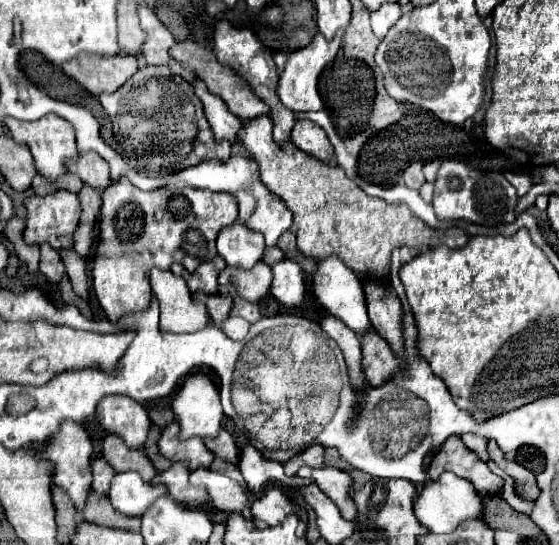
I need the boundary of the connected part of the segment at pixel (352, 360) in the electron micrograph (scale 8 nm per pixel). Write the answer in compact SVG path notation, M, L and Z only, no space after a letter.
M325 316L321 320L321 328L339 344L345 362L347 362L347 370L351 376L351 384L355 384L355 388L359 388L359 394L363 396L363 384L367 384L365 376L363 376L363 368L359 364L361 360L361 344L355 332L351 332L341 320L333 318L333 316Z

